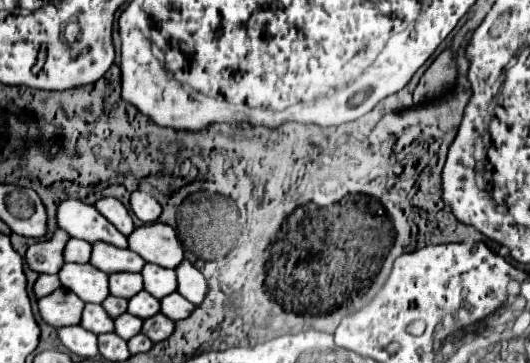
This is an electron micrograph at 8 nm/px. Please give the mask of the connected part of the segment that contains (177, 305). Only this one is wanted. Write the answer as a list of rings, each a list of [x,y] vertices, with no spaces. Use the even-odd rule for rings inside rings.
[[[179,293],[167,295],[161,299],[161,313],[173,321],[187,319],[187,315],[191,315],[193,309],[195,309],[195,305],[191,301],[187,301],[185,297],[181,297]]]

